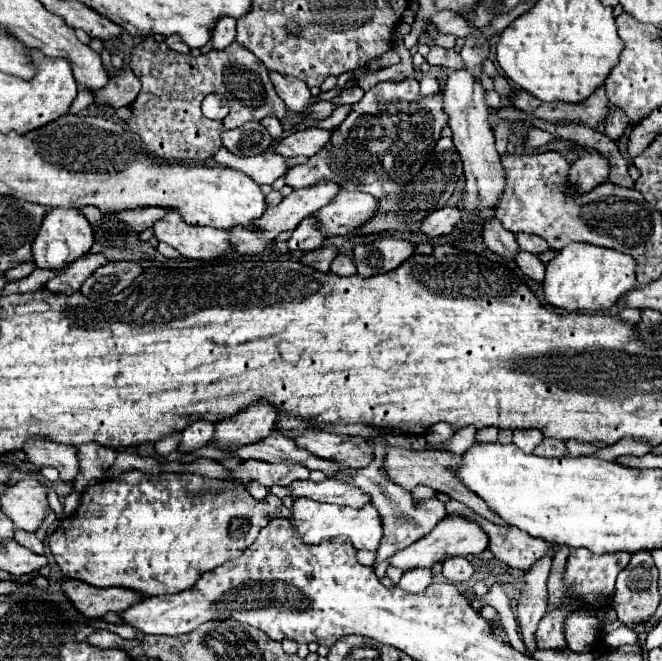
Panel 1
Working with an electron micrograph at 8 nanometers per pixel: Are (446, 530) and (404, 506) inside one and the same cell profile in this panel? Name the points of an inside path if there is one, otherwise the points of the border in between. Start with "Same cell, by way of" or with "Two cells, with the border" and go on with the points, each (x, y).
Two cells, with the border (389, 559), (394, 554), (415, 543), (417, 539), (421, 539), (421, 537), (430, 533), (439, 521), (445, 520), (448, 514)

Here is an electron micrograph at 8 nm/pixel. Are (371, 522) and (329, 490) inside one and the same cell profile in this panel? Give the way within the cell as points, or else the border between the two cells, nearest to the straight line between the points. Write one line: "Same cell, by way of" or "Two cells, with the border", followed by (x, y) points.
Two cells, with the border (294, 498), (309, 497), (309, 499), (314, 499), (315, 501), (320, 501), (321, 503), (354, 506), (355, 509), (362, 509), (362, 506), (372, 504)

